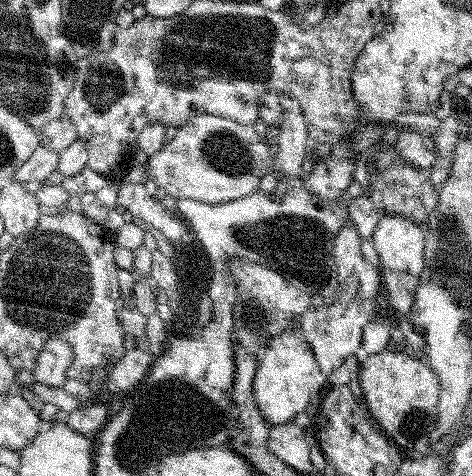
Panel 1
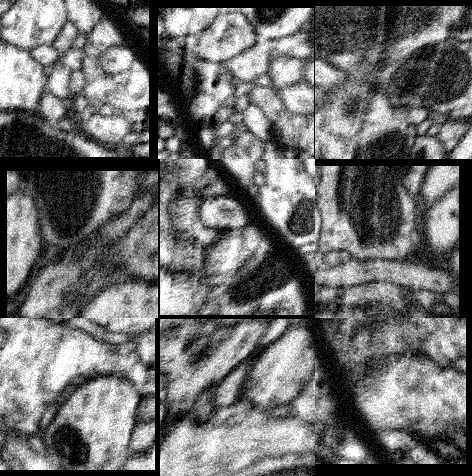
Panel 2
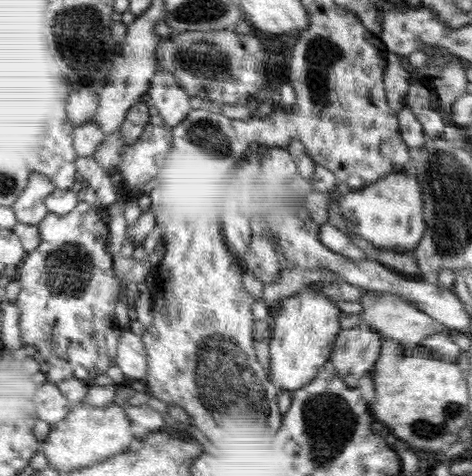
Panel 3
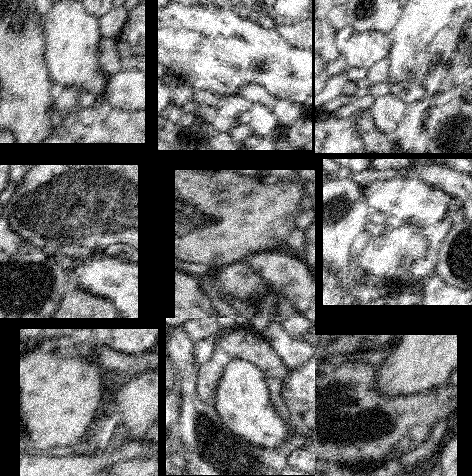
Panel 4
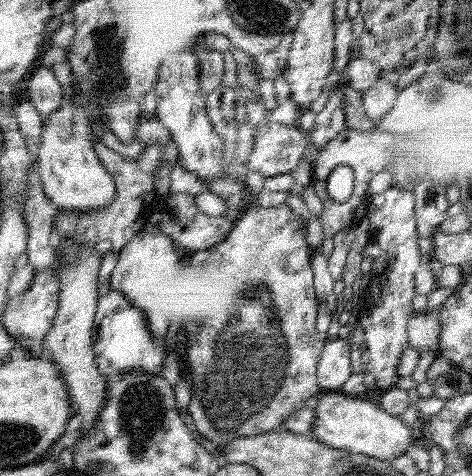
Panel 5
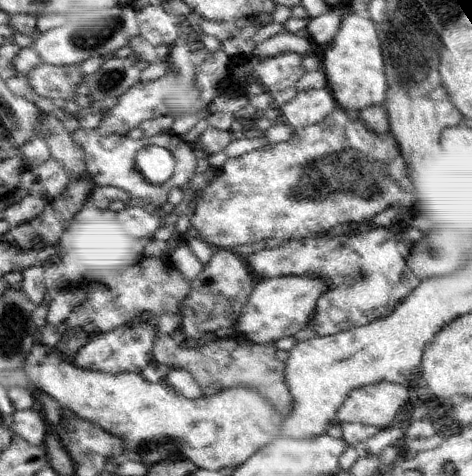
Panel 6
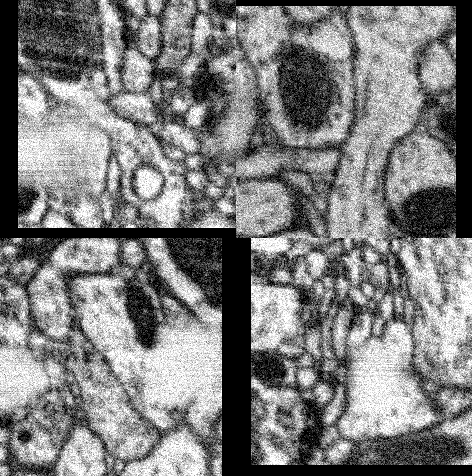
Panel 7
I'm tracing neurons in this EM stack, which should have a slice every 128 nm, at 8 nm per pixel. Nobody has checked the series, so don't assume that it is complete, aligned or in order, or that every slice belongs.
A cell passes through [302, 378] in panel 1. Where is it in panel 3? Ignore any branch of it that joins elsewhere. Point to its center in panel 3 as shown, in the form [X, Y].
[306, 328]

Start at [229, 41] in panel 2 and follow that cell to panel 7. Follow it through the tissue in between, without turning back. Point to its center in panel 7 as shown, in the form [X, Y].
[29, 99]

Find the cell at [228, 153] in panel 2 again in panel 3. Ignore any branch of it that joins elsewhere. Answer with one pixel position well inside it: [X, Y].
[205, 367]

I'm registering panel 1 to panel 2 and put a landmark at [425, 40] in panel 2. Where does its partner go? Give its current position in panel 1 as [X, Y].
[55, 32]

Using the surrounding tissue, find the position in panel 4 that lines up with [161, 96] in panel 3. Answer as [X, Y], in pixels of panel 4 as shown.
[390, 183]

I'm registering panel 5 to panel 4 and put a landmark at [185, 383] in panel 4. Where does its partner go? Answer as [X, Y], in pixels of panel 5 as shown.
[67, 263]

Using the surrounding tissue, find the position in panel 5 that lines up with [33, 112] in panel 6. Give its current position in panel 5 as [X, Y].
[434, 97]

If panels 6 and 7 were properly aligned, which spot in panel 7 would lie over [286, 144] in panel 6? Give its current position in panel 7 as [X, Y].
[416, 308]

